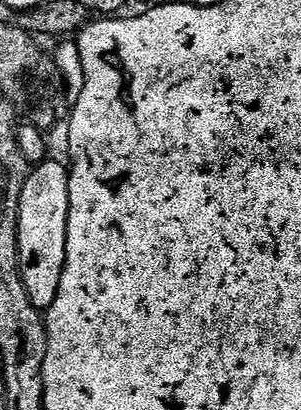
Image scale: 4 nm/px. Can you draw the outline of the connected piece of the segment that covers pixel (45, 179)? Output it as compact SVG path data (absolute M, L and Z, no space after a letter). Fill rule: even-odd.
M46 158L26 175L19 206L19 258L21 276L31 302L48 310L55 302L61 275L65 269L67 222L69 221L69 168Z

